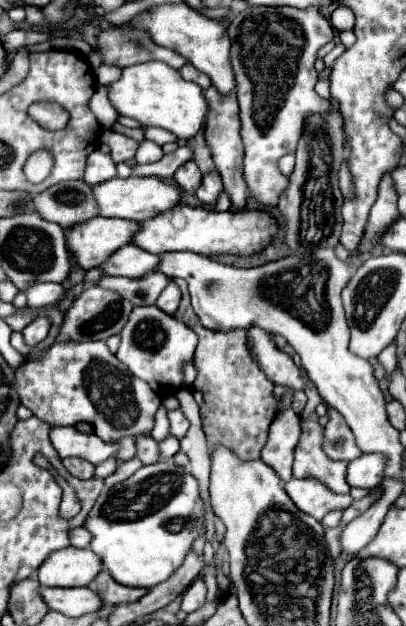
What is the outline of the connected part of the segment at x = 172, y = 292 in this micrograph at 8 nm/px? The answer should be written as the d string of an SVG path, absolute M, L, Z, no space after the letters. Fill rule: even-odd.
M171 280L171 282L167 284L167 288L161 292L161 298L155 302L155 306L161 308L161 310L167 312L167 314L175 314L177 306L179 306L179 300L181 300L181 292L179 292L177 284Z

